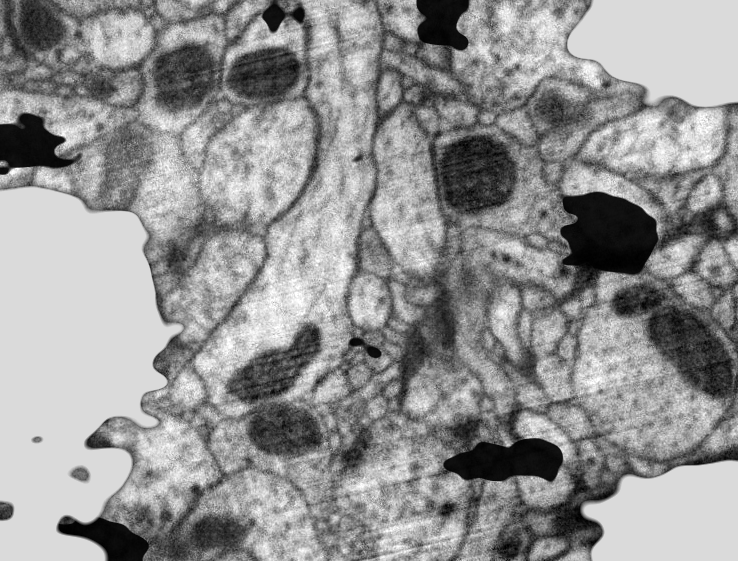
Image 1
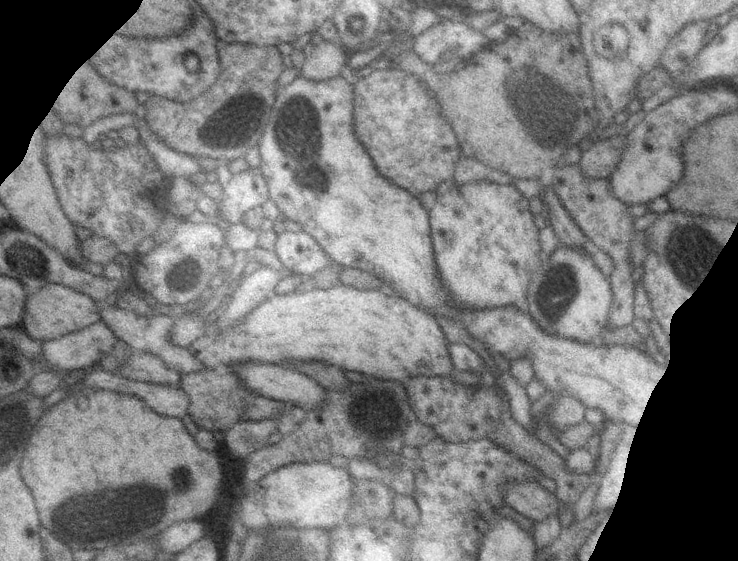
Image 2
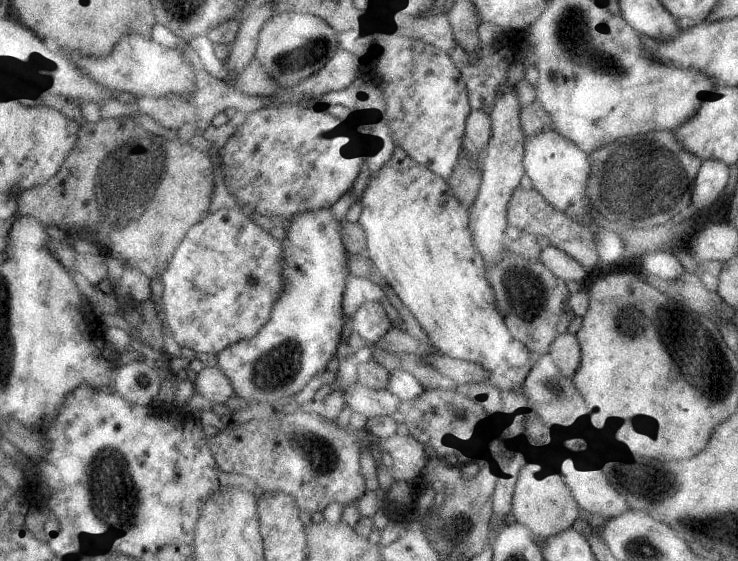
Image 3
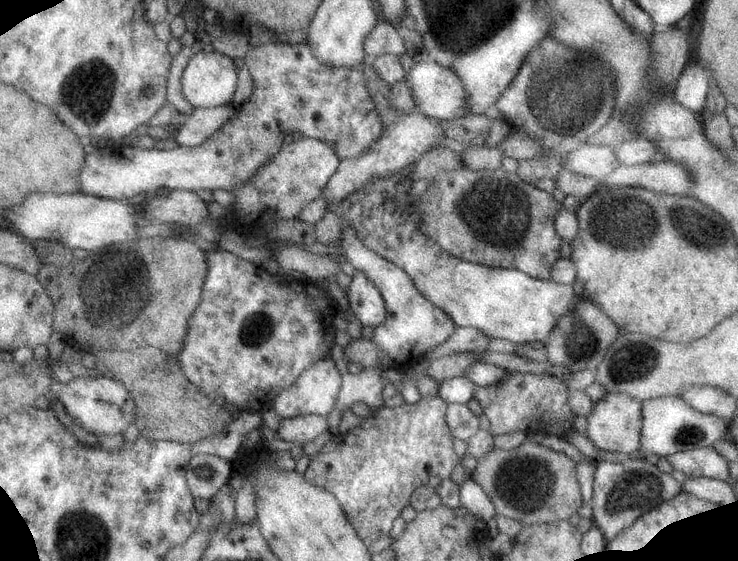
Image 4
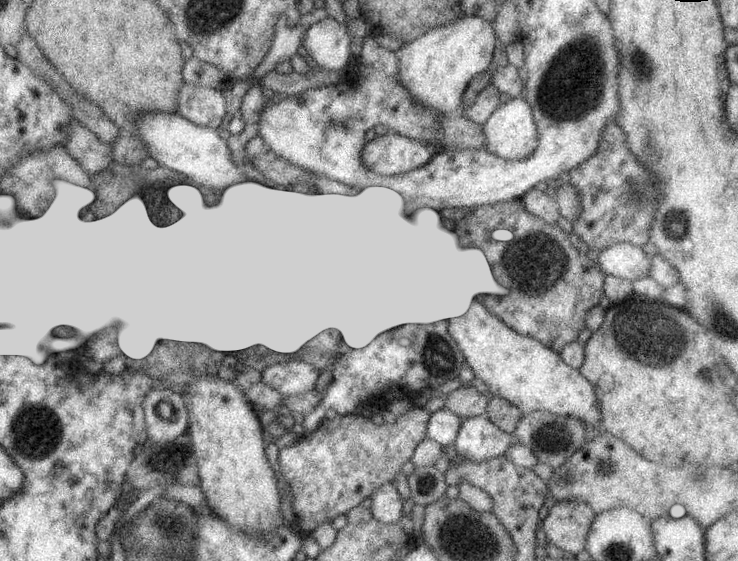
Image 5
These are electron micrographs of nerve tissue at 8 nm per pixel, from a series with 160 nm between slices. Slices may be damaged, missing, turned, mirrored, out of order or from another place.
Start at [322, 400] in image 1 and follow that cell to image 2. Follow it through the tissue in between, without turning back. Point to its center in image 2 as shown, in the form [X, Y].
[245, 190]

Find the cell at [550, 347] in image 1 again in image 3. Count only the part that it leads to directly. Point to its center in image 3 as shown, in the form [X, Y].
[534, 304]

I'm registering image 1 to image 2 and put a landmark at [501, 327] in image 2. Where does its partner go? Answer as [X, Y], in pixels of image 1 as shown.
[338, 101]

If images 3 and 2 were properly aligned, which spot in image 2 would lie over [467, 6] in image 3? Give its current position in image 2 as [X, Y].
[521, 486]

